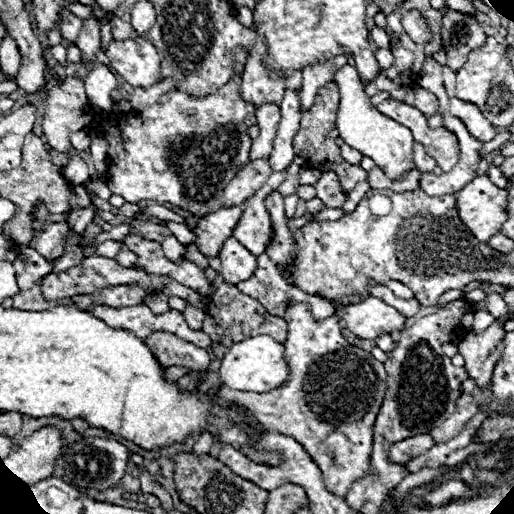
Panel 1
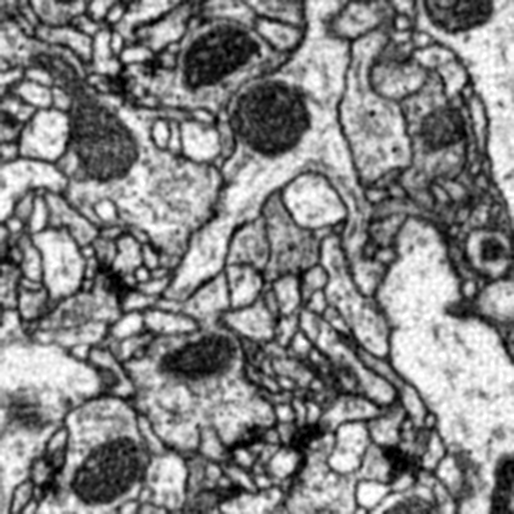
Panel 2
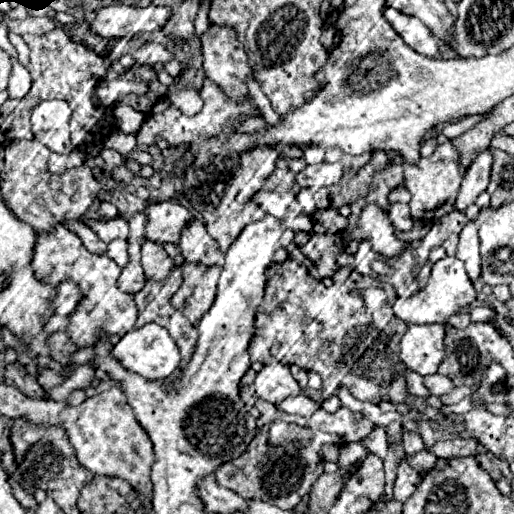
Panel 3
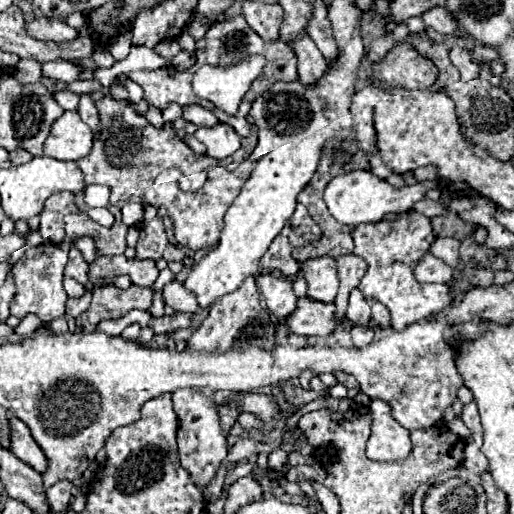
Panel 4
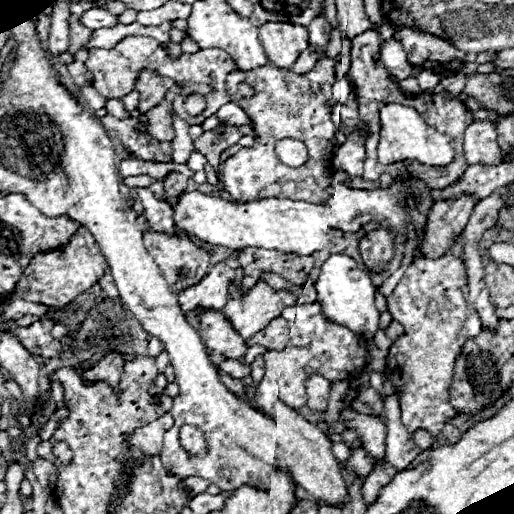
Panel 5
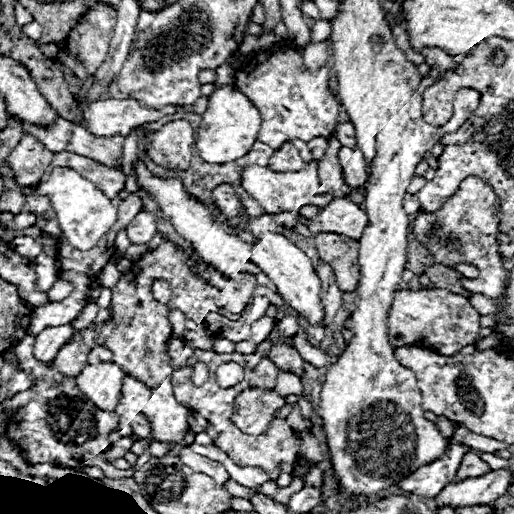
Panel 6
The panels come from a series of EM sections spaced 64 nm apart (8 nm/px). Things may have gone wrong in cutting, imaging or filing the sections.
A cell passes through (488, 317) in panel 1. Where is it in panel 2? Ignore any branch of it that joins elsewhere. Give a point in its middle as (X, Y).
(137, 54)

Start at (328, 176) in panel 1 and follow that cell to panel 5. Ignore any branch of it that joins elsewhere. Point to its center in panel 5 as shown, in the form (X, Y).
(211, 144)

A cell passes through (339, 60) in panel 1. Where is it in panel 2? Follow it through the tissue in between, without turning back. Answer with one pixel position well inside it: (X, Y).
(89, 333)

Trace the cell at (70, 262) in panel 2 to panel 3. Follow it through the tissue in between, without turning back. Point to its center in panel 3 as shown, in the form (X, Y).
(374, 224)

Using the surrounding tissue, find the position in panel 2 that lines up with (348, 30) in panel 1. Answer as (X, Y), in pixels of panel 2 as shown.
(0, 350)

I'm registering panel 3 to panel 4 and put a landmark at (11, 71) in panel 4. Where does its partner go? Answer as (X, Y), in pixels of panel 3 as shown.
(491, 395)

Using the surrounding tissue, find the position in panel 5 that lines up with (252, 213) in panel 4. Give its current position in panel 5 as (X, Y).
(284, 221)

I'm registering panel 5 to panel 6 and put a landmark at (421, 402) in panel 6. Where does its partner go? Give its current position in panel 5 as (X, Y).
(22, 197)

